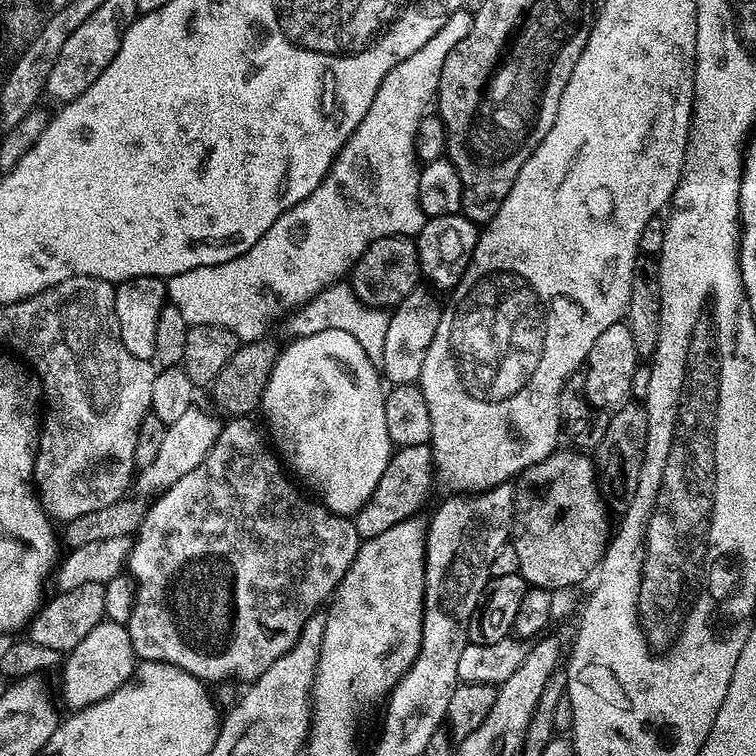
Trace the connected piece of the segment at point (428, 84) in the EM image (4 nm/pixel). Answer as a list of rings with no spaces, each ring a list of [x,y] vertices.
[[[467,7],[449,11],[444,25],[410,58],[398,62],[382,84],[378,86],[378,94],[374,94],[374,102],[370,102],[370,110],[350,134],[342,150],[334,158],[330,170],[322,178],[322,182],[309,196],[302,198],[294,206],[290,206],[280,217],[238,258],[230,258],[230,262],[222,262],[214,266],[198,266],[194,270],[186,270],[182,274],[167,277],[166,296],[170,304],[182,312],[189,326],[193,324],[209,324],[222,326],[236,335],[237,341],[258,340],[265,335],[264,330],[275,316],[283,317],[304,304],[321,289],[337,283],[347,277],[354,263],[362,255],[372,241],[384,236],[415,237],[422,230],[426,219],[422,206],[418,206],[418,178],[421,165],[415,154],[415,130],[419,120],[429,111],[433,103],[440,71],[444,60],[470,34],[473,13]]]

